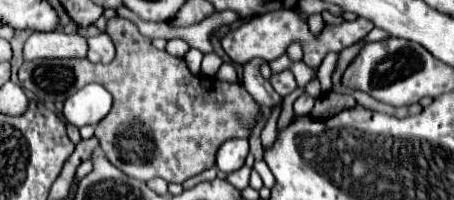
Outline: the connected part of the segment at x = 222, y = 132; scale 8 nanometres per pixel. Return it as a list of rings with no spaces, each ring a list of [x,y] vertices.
[[[108,19],[105,32],[116,45],[112,63],[94,65],[88,59],[38,59],[24,63],[18,79],[24,91],[50,107],[86,83],[104,85],[114,95],[114,105],[108,119],[96,125],[96,137],[104,157],[122,173],[140,181],[162,177],[168,183],[184,183],[204,169],[214,167],[214,155],[226,139],[250,139],[260,117],[260,105],[244,85],[222,83],[214,77],[208,83],[206,77],[192,75],[184,59],[156,49],[152,39],[142,35],[128,19]]]

